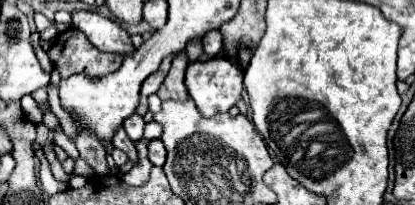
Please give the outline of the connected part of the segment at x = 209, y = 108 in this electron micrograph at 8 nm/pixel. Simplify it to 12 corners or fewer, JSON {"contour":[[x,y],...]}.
{"contour":[[224,57],[186,69],[202,117],[234,107],[242,71]]}

